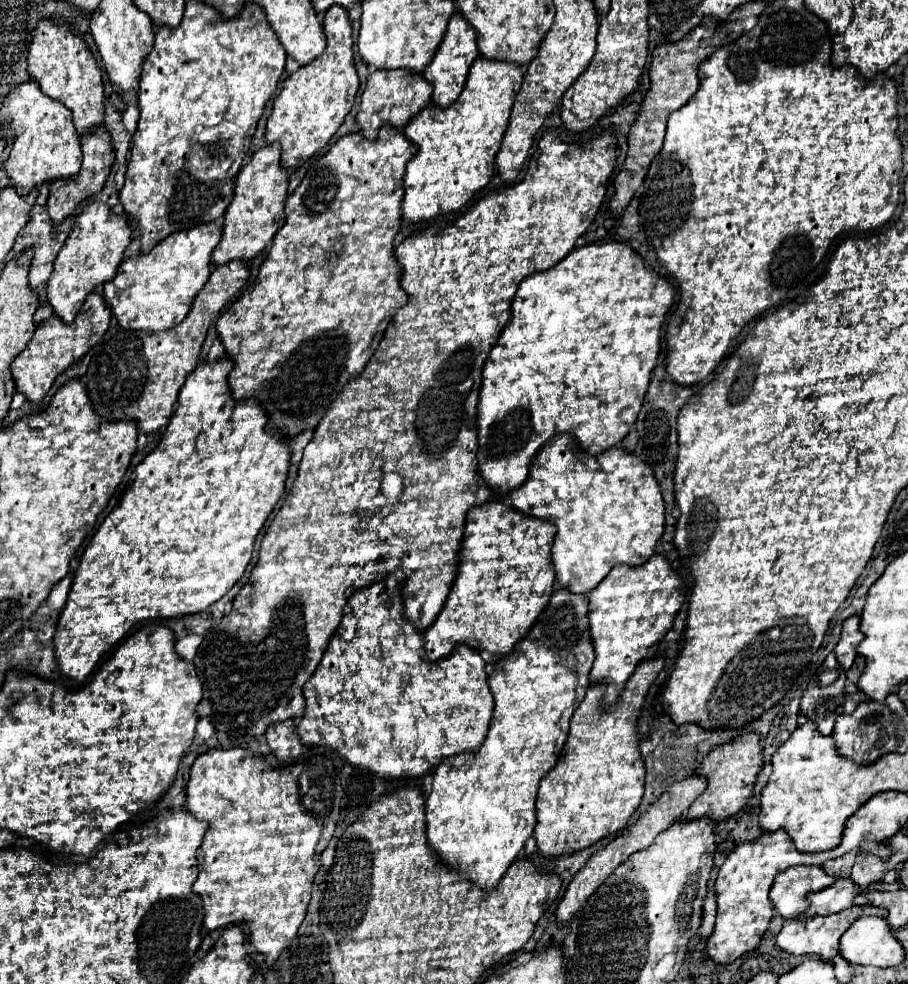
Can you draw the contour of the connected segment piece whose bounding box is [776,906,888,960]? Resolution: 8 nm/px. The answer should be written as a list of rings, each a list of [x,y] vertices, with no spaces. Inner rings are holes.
[[[852,906],[840,914],[828,914],[828,916],[816,916],[816,918],[804,918],[804,922],[800,922],[798,918],[786,920],[782,930],[776,936],[776,944],[794,956],[820,956],[824,960],[830,960],[838,954],[838,942],[840,936],[850,928],[850,924],[862,916],[888,916],[888,910],[878,908],[878,906]]]

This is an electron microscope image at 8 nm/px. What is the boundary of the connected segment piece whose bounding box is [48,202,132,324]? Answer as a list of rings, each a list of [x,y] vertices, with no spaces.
[[[102,202],[88,204],[76,218],[76,224],[54,260],[54,270],[48,280],[48,304],[52,304],[54,314],[64,322],[72,324],[82,302],[96,286],[106,284],[116,276],[122,254],[132,240],[132,230],[126,226],[126,216],[118,216],[110,206]]]

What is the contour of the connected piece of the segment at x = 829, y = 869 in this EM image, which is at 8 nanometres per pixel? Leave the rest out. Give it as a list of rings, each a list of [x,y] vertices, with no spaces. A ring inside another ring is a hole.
[[[848,852],[848,854],[840,856],[840,858],[828,860],[822,868],[824,868],[826,874],[830,874],[830,876],[834,876],[834,878],[846,878],[846,876],[850,876],[854,858],[856,858],[856,852]]]

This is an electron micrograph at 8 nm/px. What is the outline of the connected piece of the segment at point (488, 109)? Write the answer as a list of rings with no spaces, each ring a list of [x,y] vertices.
[[[476,58],[458,100],[444,110],[426,106],[406,126],[404,136],[418,148],[404,172],[402,220],[418,224],[460,210],[494,174],[494,156],[508,126],[510,108],[522,84],[522,68]]]

